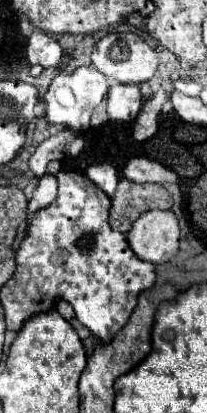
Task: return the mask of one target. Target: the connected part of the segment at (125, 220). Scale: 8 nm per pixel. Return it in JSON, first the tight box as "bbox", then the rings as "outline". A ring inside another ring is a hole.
{"bbox":[109,179,171,233],"outline":[[[121,179],[115,195],[111,197],[109,225],[127,233],[141,213],[151,209],[171,209],[171,205],[171,197],[163,185],[139,185],[129,179]]]}

